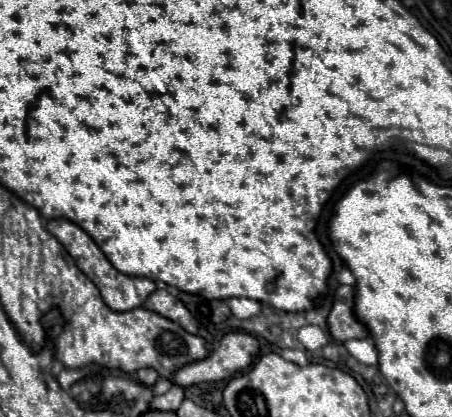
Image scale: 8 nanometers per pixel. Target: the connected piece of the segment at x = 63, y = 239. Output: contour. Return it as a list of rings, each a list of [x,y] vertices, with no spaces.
[[[51,219],[45,223],[45,229],[65,247],[65,251],[75,259],[75,265],[95,283],[95,287],[101,291],[101,295],[103,295],[107,307],[111,307],[111,311],[131,311],[131,309],[143,305],[145,299],[157,289],[157,285],[151,279],[119,273],[109,263],[109,259],[103,255],[103,251],[99,251],[99,247],[93,243],[93,239],[75,223],[71,223],[67,219]]]

